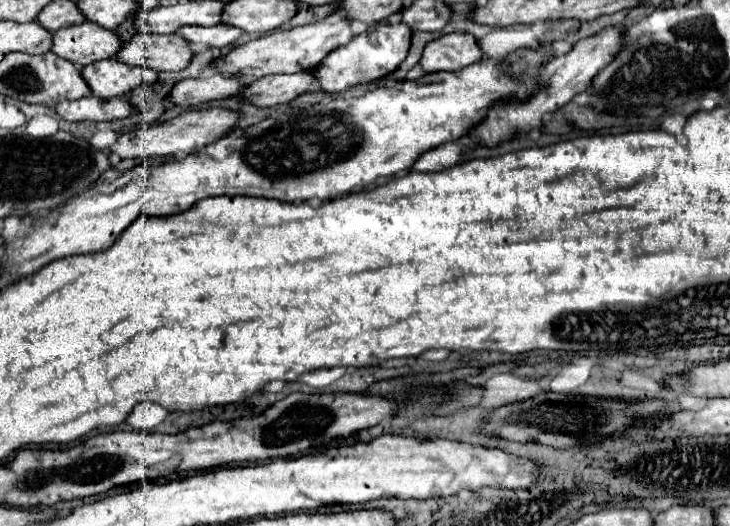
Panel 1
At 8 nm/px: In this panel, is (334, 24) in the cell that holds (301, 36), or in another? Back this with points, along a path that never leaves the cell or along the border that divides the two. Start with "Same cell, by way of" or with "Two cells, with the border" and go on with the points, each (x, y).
Same cell, by way of (319, 30)

